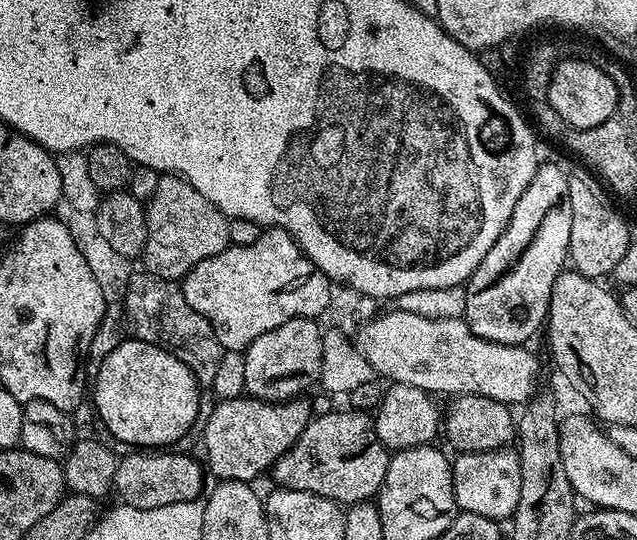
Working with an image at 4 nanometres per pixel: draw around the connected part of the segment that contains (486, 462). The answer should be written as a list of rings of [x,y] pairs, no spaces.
[[[496,448],[492,452],[463,452],[453,457],[452,467],[454,493],[461,511],[499,522],[513,517],[520,502],[520,458],[517,451]]]

